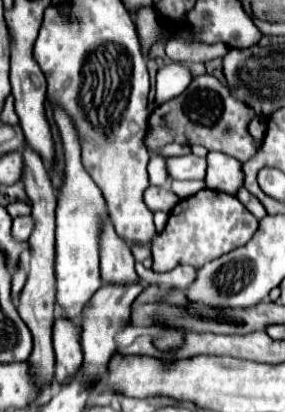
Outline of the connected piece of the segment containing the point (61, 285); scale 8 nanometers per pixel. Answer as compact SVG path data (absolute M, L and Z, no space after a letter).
M54 105L54 117L60 127L64 151L66 151L64 181L60 187L58 207L56 207L56 281L58 281L56 303L62 307L64 317L74 319L100 287L98 239L100 239L102 221L108 215L106 215L106 203L100 189L94 185L92 177L82 167L80 145L78 145L74 123L64 113L64 109L56 105Z

